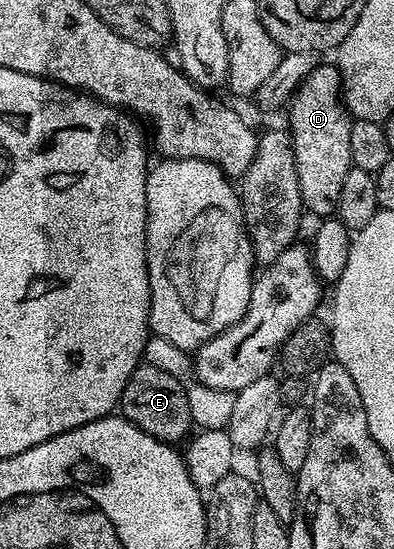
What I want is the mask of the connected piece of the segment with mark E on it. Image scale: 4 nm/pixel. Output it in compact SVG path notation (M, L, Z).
M141 362L136 372L126 381L126 389L122 389L118 411L135 427L163 443L176 445L179 444L179 439L187 440L194 427L185 384L170 377L170 373L164 372L163 369L154 369L154 365L146 362Z

